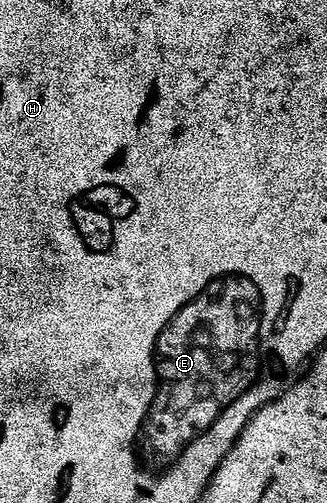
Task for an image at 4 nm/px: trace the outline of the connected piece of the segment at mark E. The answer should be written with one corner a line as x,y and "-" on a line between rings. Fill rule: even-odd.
241,270
213,274
189,302
181,302
181,306
165,318
165,326
161,326
157,338
153,338
153,398
149,398
145,418
141,418
141,426
137,426
137,434
133,434
133,446
129,446
129,450
133,450
133,466
137,466
145,478
161,482
161,478
169,478
169,474
185,462
185,454
189,454
201,438
209,438
213,426
217,426
245,394
253,394
261,382
269,382
273,374
289,374
289,387
295,385
303,371
298,366
293,366
293,370
277,366
277,358
273,358
269,350
273,350
273,346
269,346
269,330
265,330
265,290
261,290
261,282
249,278
249,274
241,274

